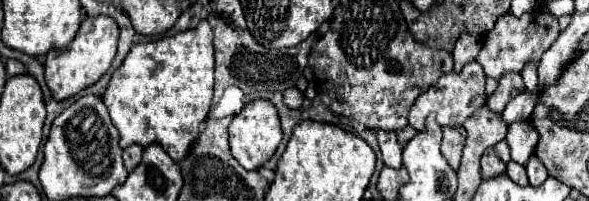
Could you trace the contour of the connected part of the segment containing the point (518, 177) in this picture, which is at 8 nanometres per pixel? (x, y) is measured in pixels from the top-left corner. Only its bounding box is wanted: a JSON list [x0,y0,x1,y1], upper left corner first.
[507,161,527,185]

